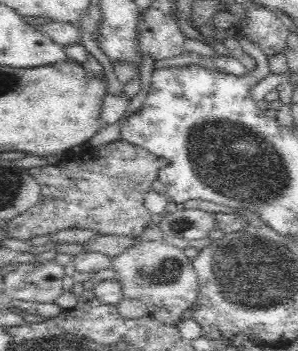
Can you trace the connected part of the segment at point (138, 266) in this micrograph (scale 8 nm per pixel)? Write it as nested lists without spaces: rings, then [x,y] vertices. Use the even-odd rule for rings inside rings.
[[[143,240],[128,248],[125,252],[112,257],[112,267],[115,268],[115,281],[121,283],[125,298],[141,300],[147,305],[148,315],[159,323],[175,323],[190,307],[194,307],[199,298],[198,277],[196,276],[192,260],[184,253],[184,249],[171,245],[169,240]]]

